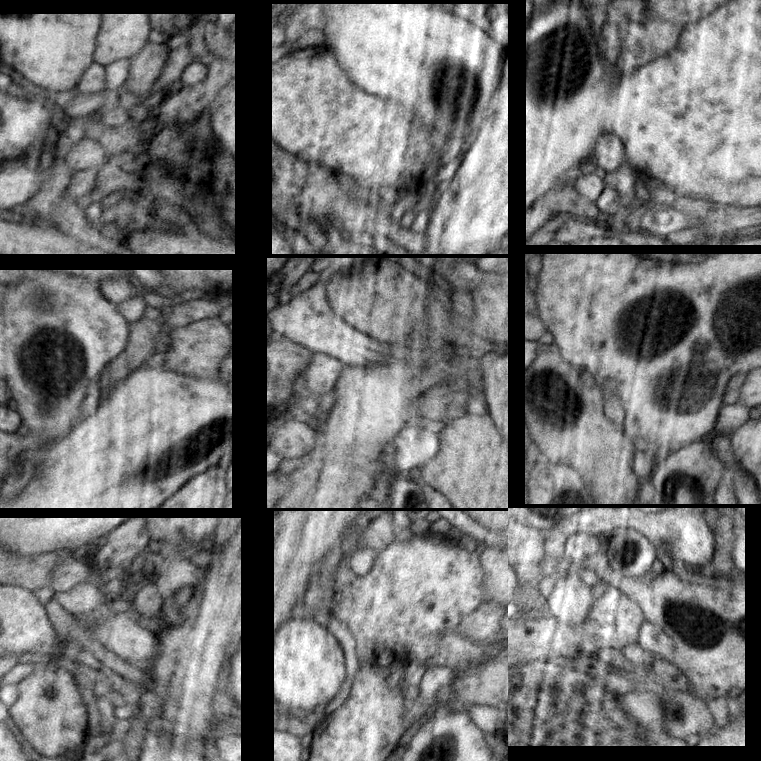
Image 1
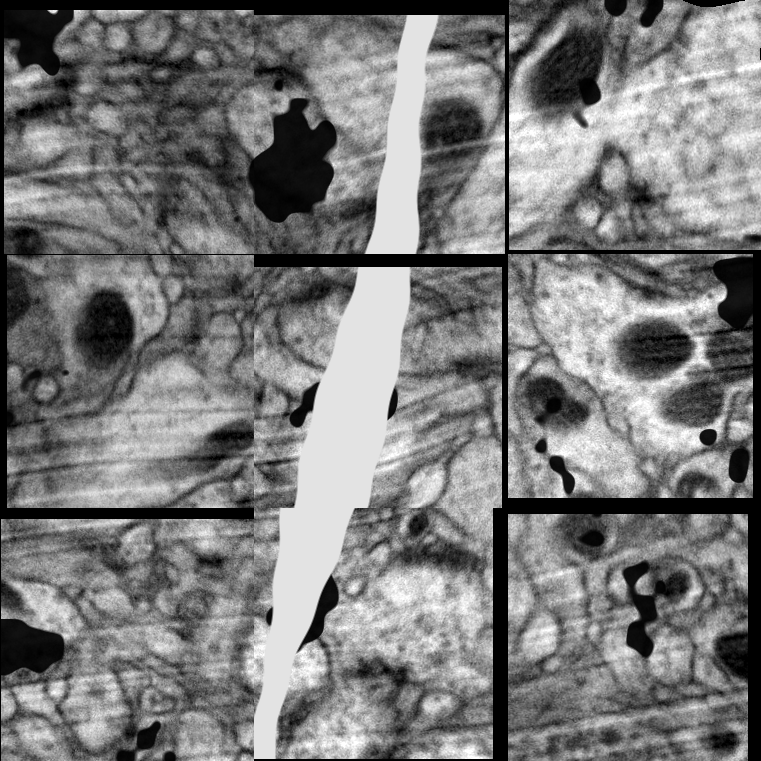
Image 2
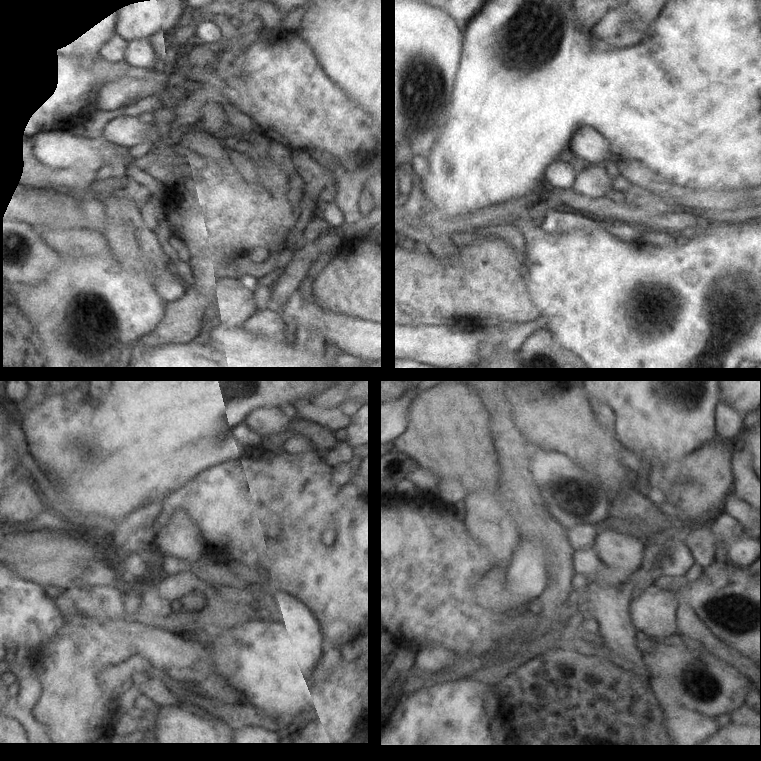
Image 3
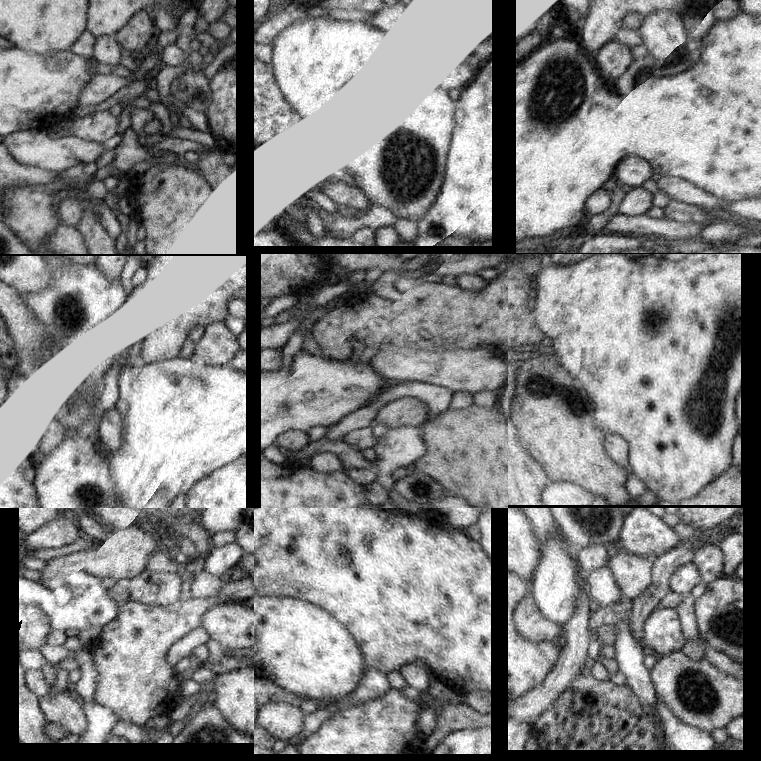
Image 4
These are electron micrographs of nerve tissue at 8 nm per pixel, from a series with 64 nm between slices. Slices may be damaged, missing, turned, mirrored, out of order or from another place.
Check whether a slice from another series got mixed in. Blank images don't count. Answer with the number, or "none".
none

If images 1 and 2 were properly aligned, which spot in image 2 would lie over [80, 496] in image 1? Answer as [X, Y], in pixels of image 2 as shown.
[102, 478]

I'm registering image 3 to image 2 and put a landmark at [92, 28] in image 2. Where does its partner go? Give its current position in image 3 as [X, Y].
[118, 46]

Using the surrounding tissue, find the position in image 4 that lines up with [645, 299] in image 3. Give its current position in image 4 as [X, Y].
[648, 312]

